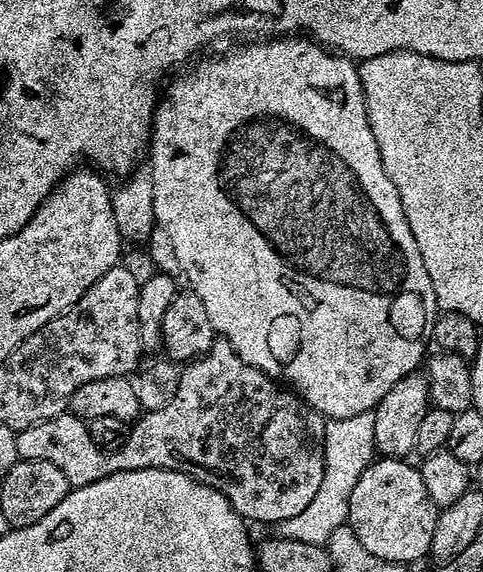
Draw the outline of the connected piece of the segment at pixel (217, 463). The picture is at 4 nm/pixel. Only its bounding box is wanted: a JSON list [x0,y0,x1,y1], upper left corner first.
[17,338,325,525]

